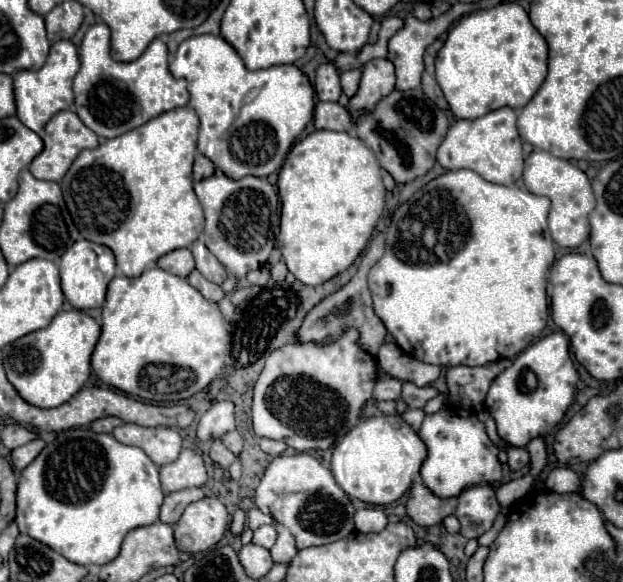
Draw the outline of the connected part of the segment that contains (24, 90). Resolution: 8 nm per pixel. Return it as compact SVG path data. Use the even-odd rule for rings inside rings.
M58 40L52 44L46 64L40 70L22 70L14 74L14 96L18 108L18 120L34 130L36 134L44 132L46 122L60 110L68 110L74 106L72 94L72 78L80 68L76 46L70 40Z

